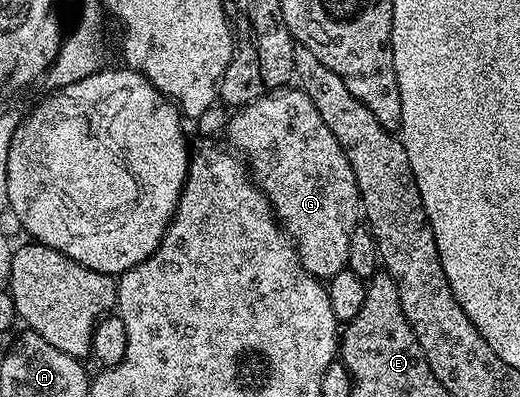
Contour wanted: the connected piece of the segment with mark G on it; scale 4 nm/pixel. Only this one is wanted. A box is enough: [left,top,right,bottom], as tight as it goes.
[226,89,361,281]

